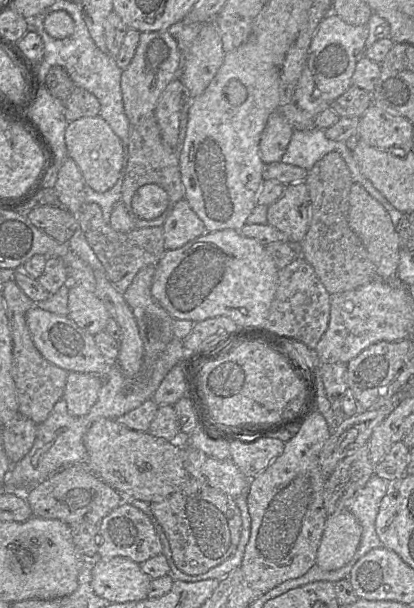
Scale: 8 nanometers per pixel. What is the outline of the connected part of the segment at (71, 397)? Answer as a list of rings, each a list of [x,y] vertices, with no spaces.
[[[68,372],[62,399],[66,401],[68,413],[75,417],[85,416],[98,399],[103,377],[92,373]]]

